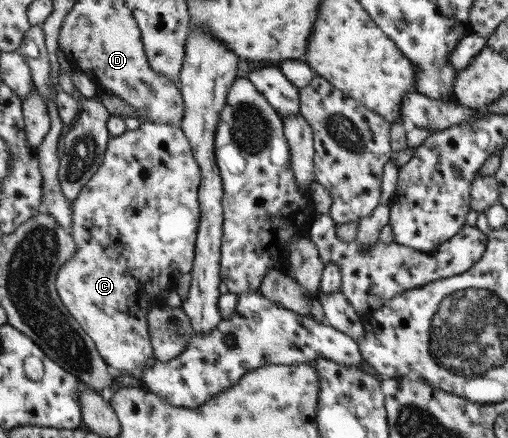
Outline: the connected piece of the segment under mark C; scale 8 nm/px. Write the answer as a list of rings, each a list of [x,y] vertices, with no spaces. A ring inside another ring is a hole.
[[[140,118],[139,121],[140,127],[136,130],[127,130],[123,135],[111,138],[106,149],[103,165],[98,169],[94,177],[87,182],[87,185],[83,186],[82,192],[79,193],[77,199],[71,203],[74,210],[74,218],[70,233],[75,237],[79,251],[75,254],[74,259],[71,259],[70,262],[65,263],[65,266],[61,267],[57,286],[59,296],[61,296],[63,304],[67,307],[70,315],[75,316],[82,328],[95,340],[99,353],[109,364],[109,367],[114,372],[131,374],[137,380],[143,381],[143,370],[147,368],[147,363],[154,359],[154,343],[152,342],[150,319],[147,314],[149,314],[149,310],[153,306],[165,303],[164,299],[161,298],[163,291],[176,289],[178,279],[183,274],[194,271],[198,233],[202,221],[202,208],[199,199],[200,186],[202,185],[202,168],[194,154],[190,139],[182,126],[154,122],[147,118]]]

